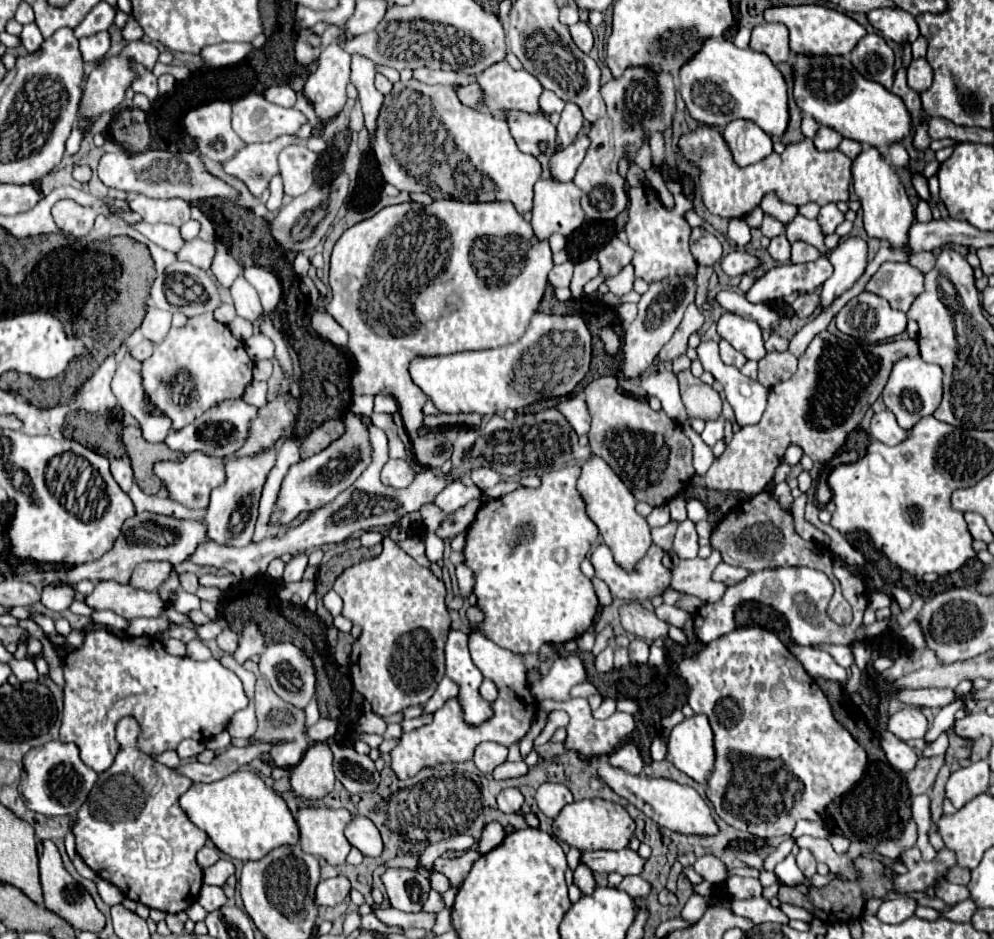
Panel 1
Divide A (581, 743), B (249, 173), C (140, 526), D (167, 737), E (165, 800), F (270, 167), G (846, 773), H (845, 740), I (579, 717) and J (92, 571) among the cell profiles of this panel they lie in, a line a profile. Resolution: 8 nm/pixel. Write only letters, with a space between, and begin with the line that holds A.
A I
B F
C J
D
E
G H

